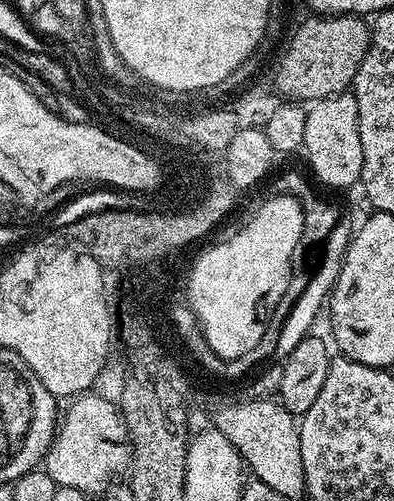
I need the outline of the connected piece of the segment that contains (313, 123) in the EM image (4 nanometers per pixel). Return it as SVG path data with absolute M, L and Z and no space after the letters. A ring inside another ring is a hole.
M342 93L316 100L305 112L303 142L307 144L307 158L313 158L307 165L308 170L317 183L326 183L329 187L356 184L363 169L363 141L359 141L359 105L355 97Z

